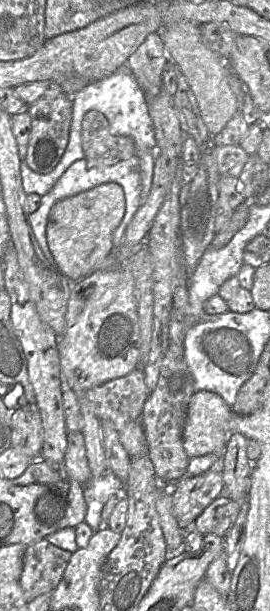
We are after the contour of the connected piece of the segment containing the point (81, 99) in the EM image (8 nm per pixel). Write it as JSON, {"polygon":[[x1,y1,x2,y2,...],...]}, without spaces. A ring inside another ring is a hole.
{"polygon":[[123,66,111,75,88,84,72,95,72,104,73,115,69,141,57,166,47,174,40,174,30,169,24,161,21,162,20,171,25,194,36,193,40,196,47,194,73,162,85,159,81,143,82,120,88,111,97,110,107,118,112,135,129,136,134,140,136,156,139,158,141,193,144,201,152,187,157,149,156,130,148,112,147,97,139,87,129,67]]}

